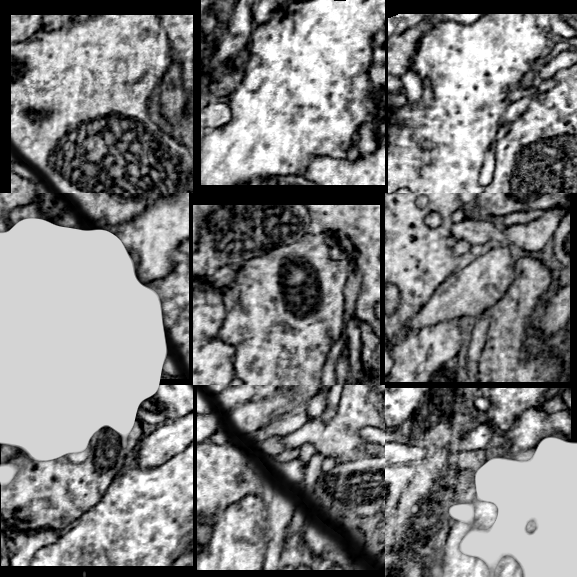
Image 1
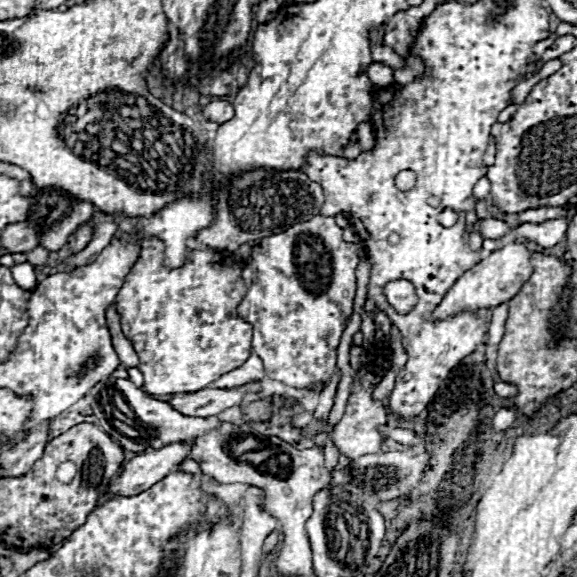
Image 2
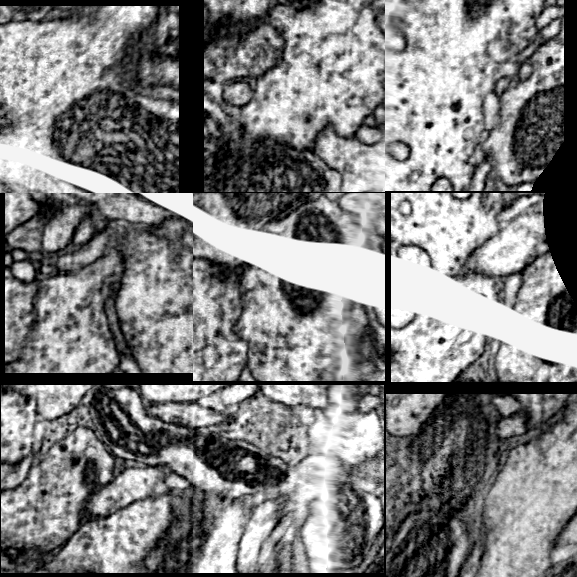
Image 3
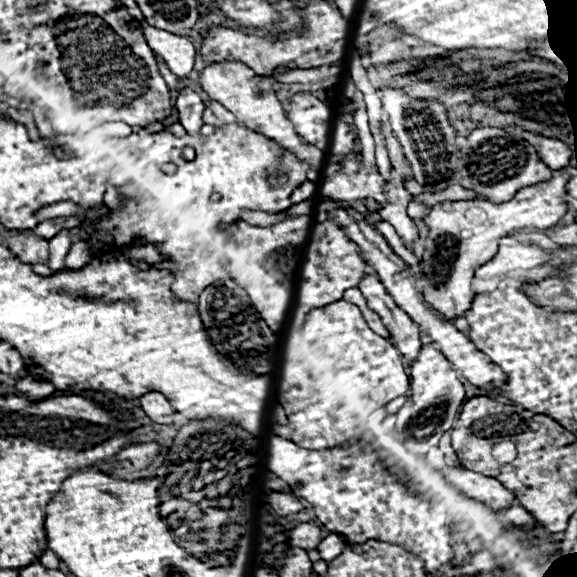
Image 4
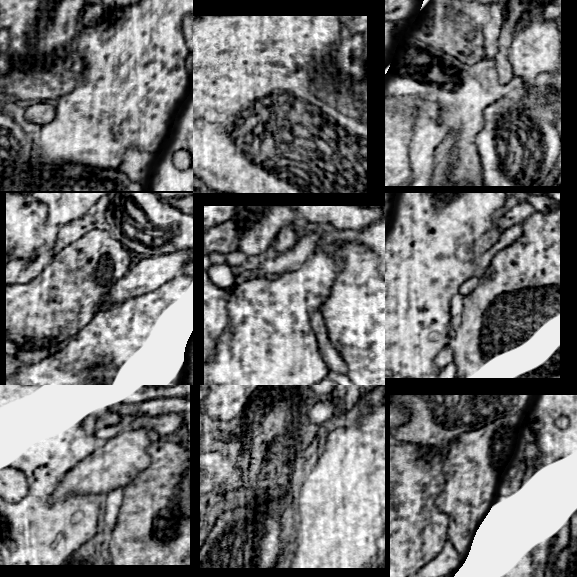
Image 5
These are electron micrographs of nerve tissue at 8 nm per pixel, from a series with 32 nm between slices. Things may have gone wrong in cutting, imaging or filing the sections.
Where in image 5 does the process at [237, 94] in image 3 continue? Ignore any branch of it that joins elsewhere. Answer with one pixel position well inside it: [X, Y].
[41, 114]

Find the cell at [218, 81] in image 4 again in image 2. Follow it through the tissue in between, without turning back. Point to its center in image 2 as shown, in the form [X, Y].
[496, 280]

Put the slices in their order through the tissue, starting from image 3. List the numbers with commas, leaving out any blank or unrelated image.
3, 5, 2, 1, 4

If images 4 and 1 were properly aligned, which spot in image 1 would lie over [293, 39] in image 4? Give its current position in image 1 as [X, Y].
[512, 351]

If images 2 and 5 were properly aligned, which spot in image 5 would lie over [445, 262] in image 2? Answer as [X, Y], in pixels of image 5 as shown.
[58, 452]

